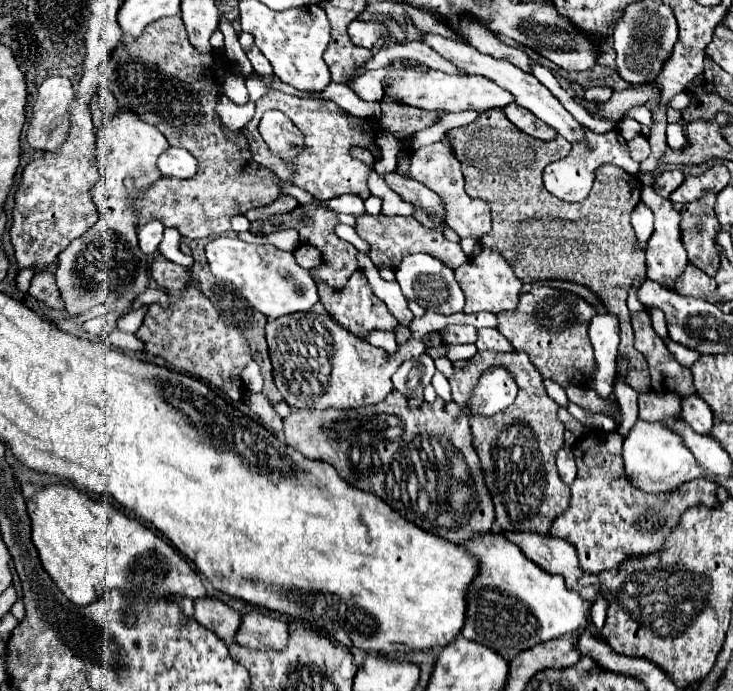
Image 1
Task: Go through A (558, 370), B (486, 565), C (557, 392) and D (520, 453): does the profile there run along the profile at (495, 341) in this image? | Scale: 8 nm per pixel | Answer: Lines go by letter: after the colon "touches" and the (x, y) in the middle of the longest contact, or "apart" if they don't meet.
A: touches (505, 337)
B: apart
C: apart
D: touches (495, 351)

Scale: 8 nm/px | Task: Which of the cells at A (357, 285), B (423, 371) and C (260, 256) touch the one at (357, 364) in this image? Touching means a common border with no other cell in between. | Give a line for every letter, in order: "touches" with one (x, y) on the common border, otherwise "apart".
A: touches (341, 326)
B: touches (401, 364)
C: touches (291, 313)

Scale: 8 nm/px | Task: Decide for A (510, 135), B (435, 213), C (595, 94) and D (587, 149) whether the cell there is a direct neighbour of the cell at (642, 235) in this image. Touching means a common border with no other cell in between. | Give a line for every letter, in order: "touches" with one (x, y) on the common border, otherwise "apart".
A: touches (633, 228)
B: apart
C: apart
D: apart

